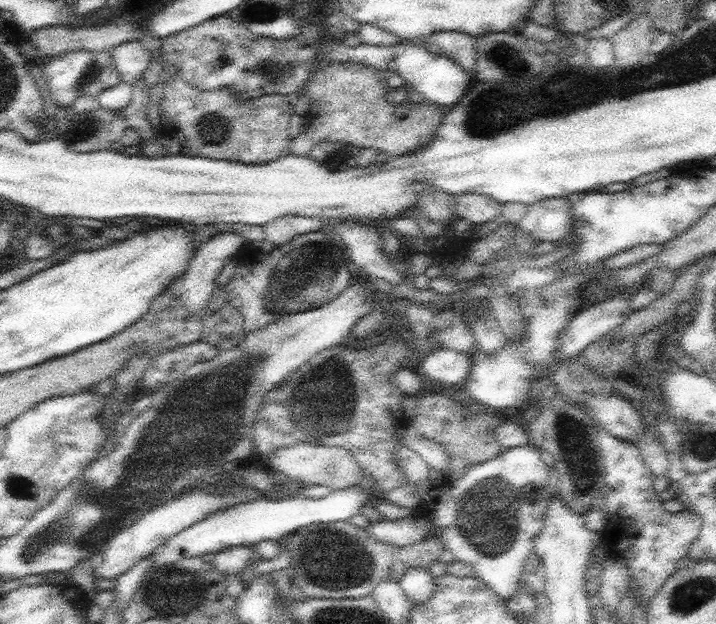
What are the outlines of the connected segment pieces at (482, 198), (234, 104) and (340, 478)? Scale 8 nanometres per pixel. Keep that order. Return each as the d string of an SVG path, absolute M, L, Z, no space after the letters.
M469 192L460 195L456 199L457 218L468 220L472 226L484 224L484 222L495 222L495 218L500 216L503 203L488 195L478 195Z
M179 70L164 90L164 97L160 100L161 114L165 124L176 130L174 134L184 138L187 156L204 156L211 160L230 160L243 164L267 164L291 154L293 139L289 136L288 122L295 111L294 106L288 103L288 96L270 94L255 100L240 101L232 88L201 92Z
M295 442L290 448L280 448L269 459L272 470L280 470L290 478L302 478L306 486L328 486L332 492L363 484L364 469L346 447L324 446L310 442Z

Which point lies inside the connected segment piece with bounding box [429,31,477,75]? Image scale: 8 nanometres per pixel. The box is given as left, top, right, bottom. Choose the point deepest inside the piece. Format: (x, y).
(459, 46)

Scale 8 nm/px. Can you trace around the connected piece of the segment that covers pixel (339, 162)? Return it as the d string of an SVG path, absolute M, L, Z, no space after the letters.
M324 141L312 149L309 156L330 171L344 171L357 165L360 151L347 143Z

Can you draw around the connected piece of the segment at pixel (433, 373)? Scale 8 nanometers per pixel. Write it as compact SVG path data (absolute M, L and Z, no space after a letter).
M442 347L425 357L420 371L428 384L452 386L469 378L473 364L471 356L472 352L458 352Z

